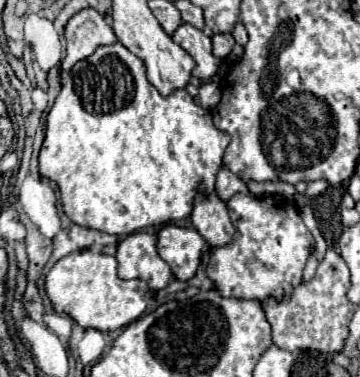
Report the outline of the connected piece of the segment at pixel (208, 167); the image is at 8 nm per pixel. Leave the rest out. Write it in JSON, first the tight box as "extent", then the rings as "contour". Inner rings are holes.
{"extent":[39,43,229,235],"contour":[[[113,43],[113,45],[105,45],[101,49],[97,49],[97,53],[93,53],[91,57],[87,57],[85,61],[79,61],[69,77],[65,77],[61,93],[55,99],[55,105],[51,107],[49,115],[47,115],[47,129],[45,129],[45,141],[39,153],[39,173],[51,181],[57,183],[59,187],[59,195],[61,195],[61,205],[63,205],[63,213],[77,225],[87,227],[87,229],[95,229],[95,231],[103,231],[109,235],[131,235],[139,229],[145,227],[153,227],[153,225],[167,225],[171,221],[179,221],[191,215],[193,211],[193,203],[195,197],[199,193],[203,195],[211,195],[215,189],[215,177],[221,169],[221,159],[223,159],[223,151],[229,145],[229,135],[223,131],[217,131],[213,127],[211,121],[211,113],[207,109],[203,109],[201,105],[197,105],[193,101],[193,97],[185,91],[185,89],[177,89],[171,95],[163,97],[147,79],[145,73],[145,63],[135,57],[133,53],[129,53],[121,43]]]}

